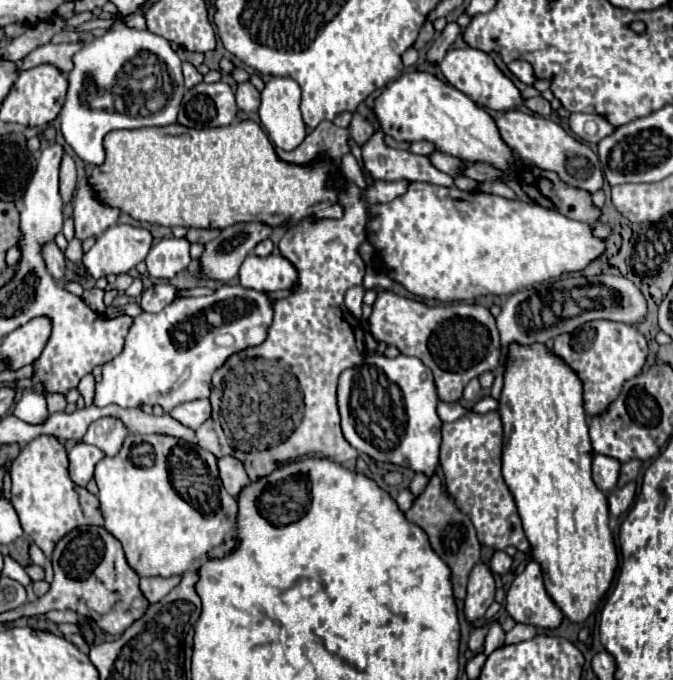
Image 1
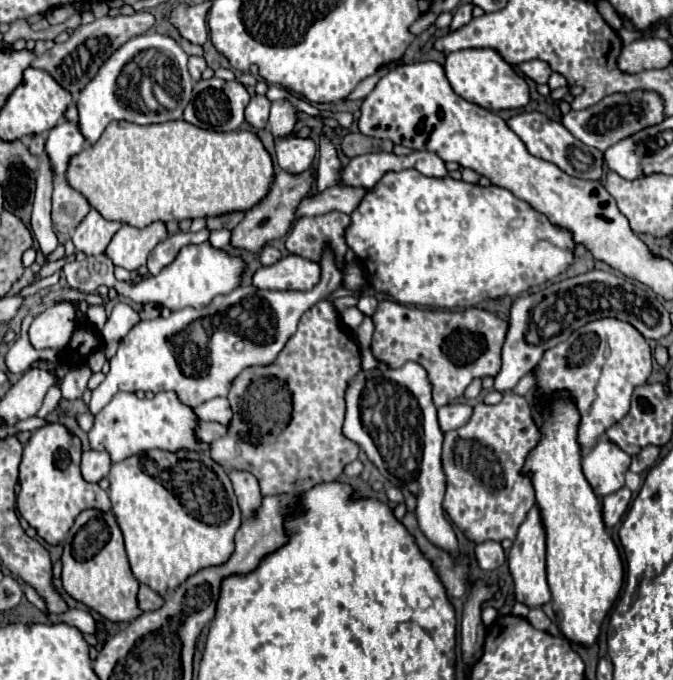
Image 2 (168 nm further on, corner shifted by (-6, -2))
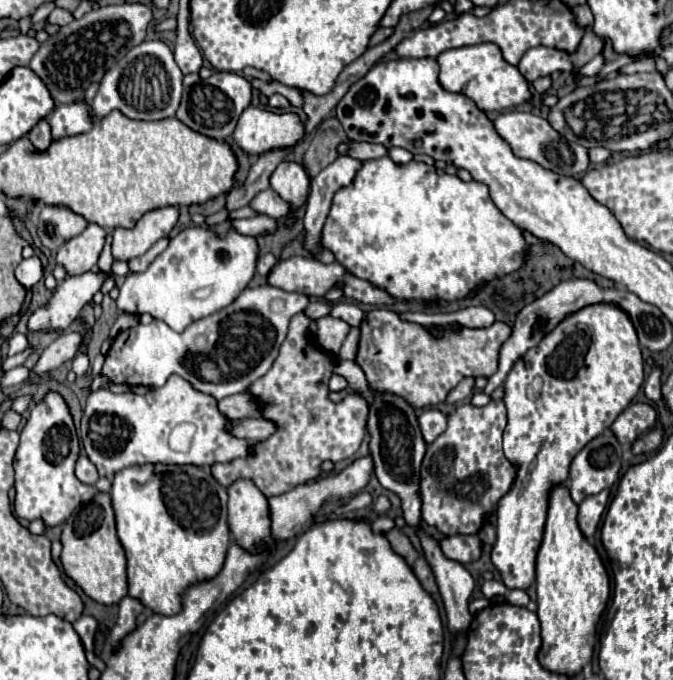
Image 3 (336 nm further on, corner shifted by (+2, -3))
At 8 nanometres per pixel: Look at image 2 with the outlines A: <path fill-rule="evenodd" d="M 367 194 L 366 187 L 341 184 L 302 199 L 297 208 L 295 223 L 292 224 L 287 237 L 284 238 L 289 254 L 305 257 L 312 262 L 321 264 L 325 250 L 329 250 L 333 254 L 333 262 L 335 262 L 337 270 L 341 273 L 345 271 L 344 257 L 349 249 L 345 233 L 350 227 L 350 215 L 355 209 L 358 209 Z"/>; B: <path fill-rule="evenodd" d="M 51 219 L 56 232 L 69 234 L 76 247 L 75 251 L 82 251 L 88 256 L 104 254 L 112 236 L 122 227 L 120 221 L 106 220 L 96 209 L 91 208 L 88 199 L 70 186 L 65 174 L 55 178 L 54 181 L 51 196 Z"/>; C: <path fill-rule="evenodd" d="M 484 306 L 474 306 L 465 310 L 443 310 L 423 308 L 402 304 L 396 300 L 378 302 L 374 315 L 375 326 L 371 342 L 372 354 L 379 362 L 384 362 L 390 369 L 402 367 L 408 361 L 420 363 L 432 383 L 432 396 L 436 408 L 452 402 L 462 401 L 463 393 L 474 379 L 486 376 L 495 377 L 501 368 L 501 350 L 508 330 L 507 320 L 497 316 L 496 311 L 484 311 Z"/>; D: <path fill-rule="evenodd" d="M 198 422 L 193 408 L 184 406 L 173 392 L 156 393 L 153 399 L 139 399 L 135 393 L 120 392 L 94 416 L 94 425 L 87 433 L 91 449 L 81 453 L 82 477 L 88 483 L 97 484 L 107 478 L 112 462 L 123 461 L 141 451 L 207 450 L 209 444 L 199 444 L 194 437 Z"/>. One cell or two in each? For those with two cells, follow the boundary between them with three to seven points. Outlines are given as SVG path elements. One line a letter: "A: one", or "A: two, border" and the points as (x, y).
A: two, border (349, 215), (338, 210), (329, 210), (322, 214), (297, 217)
B: two, border (90, 207), (79, 221), (70, 235)
C: one
D: two, border (91, 449), (104, 450), (112, 461)

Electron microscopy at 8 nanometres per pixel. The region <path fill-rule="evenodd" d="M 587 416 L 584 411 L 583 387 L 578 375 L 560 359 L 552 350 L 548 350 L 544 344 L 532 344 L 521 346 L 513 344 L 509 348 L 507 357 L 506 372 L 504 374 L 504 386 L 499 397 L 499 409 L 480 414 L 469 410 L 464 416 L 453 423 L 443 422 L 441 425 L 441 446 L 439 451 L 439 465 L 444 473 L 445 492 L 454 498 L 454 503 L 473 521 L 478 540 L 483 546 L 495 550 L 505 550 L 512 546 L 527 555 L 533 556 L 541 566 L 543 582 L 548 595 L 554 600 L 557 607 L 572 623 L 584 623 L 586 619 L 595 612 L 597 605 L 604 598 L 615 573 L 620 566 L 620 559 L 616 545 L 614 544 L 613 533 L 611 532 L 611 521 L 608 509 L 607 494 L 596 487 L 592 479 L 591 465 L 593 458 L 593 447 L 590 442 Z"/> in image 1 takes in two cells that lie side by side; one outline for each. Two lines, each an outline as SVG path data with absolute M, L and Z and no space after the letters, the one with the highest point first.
M513 344L509 348L504 386L499 397L498 410L503 423L502 476L512 496L514 496L524 533L530 542L530 555L541 566L546 591L562 611L563 617L566 617L572 623L584 623L591 613L595 612L597 605L607 593L616 571L621 568L621 561L618 558L619 554L614 544L613 533L610 530L611 522L608 523L608 520L611 521L611 517L609 516L607 494L600 491L592 479L593 447L590 442L588 417L584 411L582 382L578 375L560 357L556 357L552 350L548 350L544 344L532 344L526 347Z
M469 410L453 423L441 425L439 465L444 473L445 492L473 521L478 540L483 546L505 550L512 546L530 555L531 546L515 503L514 496L502 476L503 423L499 410L480 414Z

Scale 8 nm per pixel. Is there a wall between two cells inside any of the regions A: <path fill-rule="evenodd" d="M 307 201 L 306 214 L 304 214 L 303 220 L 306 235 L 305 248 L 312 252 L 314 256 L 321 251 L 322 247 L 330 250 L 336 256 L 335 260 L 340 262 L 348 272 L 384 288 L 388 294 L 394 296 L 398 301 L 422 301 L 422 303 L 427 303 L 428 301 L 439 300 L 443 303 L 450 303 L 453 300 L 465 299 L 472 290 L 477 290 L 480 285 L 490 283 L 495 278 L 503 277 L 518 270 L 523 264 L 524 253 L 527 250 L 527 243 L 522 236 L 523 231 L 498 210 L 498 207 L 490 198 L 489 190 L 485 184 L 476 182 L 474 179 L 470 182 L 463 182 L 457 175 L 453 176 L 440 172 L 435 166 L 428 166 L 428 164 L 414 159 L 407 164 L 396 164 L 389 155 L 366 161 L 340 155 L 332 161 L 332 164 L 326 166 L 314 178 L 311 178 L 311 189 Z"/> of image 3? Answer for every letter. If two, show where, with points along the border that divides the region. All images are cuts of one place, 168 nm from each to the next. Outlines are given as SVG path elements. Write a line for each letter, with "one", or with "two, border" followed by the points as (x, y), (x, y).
A: two, border (362, 161), (351, 180), (331, 198), (327, 215), (320, 229), (319, 242), (321, 247)

